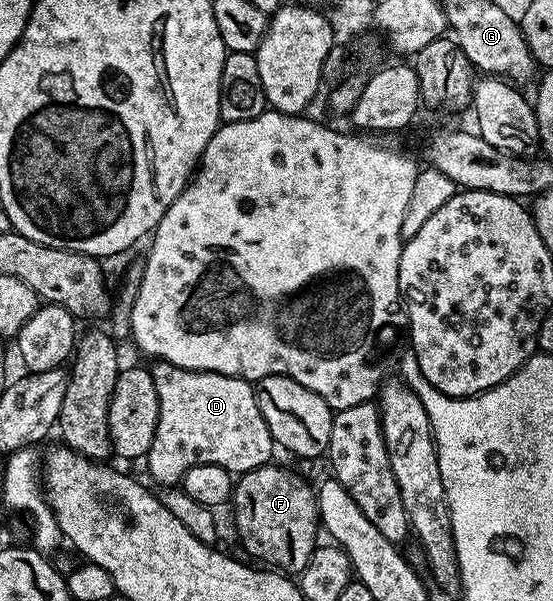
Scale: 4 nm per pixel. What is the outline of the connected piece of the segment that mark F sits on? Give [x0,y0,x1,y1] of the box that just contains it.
[230,466,321,573]

